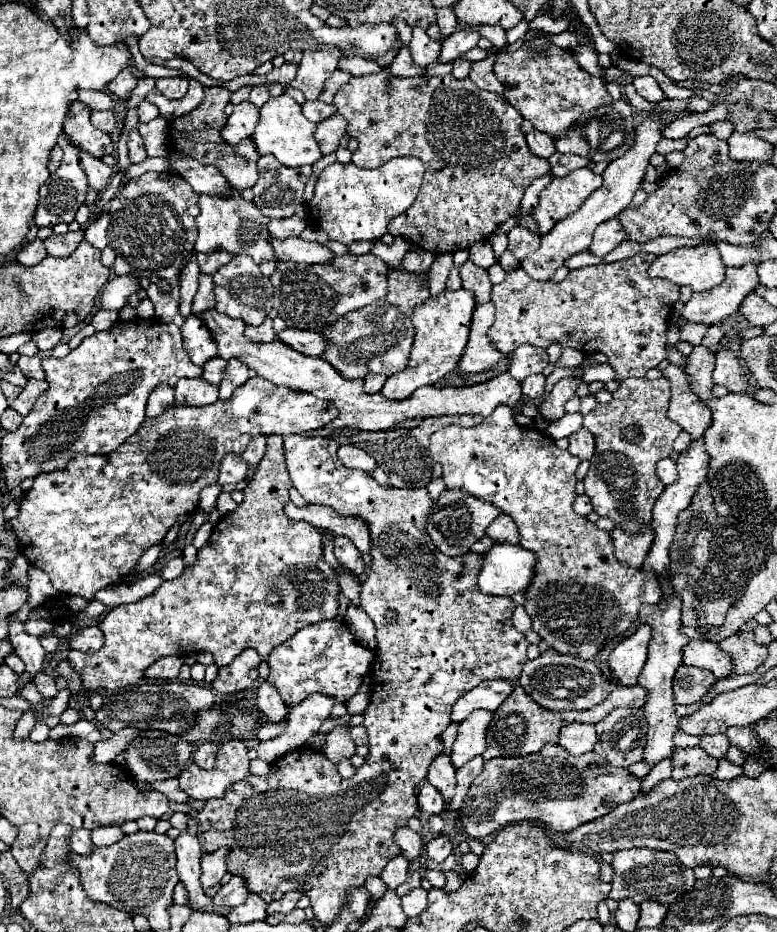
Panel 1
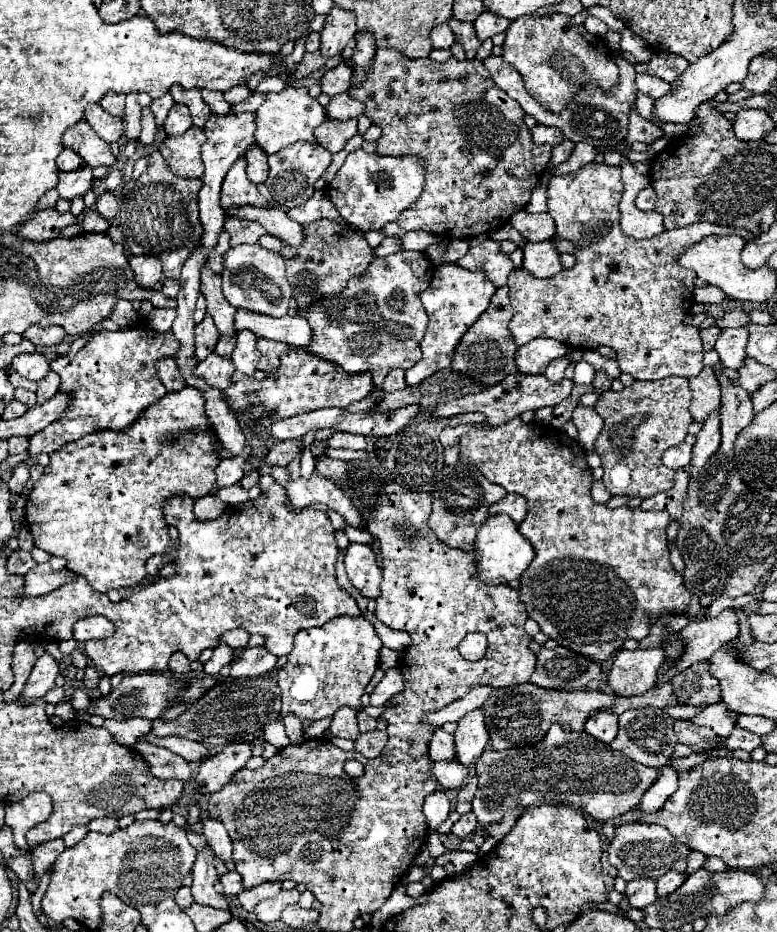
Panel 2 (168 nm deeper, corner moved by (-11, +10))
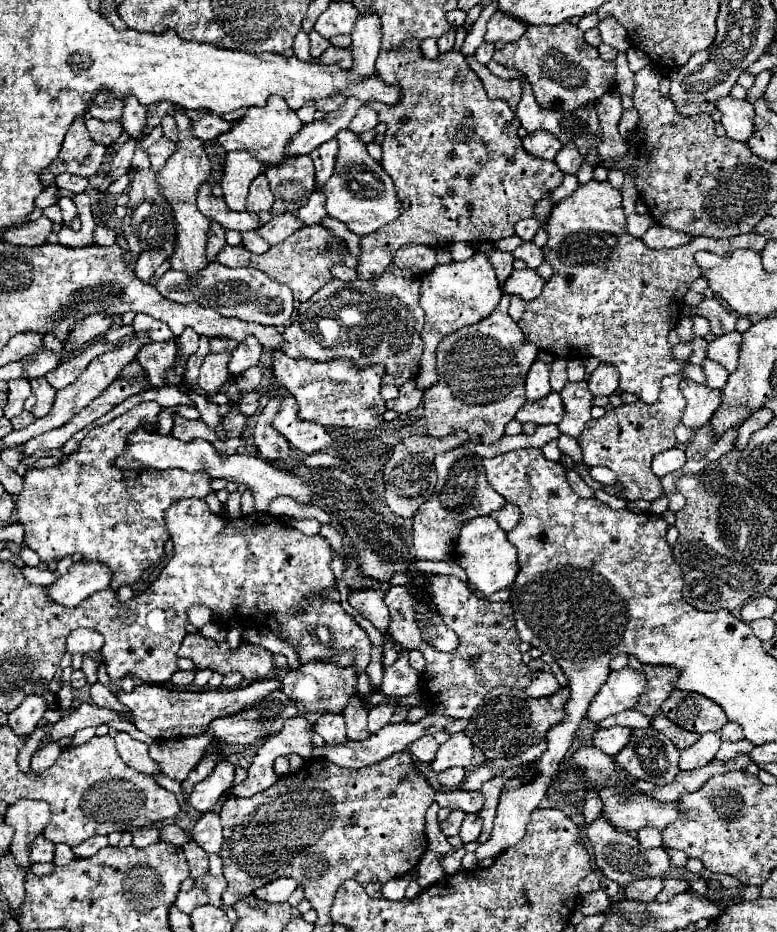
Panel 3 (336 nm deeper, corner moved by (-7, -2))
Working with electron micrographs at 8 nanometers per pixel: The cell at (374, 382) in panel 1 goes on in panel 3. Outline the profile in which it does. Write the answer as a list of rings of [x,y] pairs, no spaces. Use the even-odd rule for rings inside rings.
[[[407,380],[401,388],[399,388],[401,396],[397,400],[389,400],[387,402],[387,408],[389,410],[395,410],[397,414],[407,414],[411,412],[413,408],[417,408],[421,404],[421,398],[423,398],[423,390],[417,388],[415,380]]]

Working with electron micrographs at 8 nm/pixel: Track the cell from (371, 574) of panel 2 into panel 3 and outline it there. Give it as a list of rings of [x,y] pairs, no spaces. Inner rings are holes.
[[[357,590],[349,592],[349,604],[363,616],[367,618],[381,634],[387,632],[389,628],[389,608],[383,602],[385,594],[381,590]]]

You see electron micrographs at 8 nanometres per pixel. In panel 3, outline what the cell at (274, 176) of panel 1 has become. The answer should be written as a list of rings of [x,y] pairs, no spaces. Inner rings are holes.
[[[297,156],[293,160],[285,160],[285,164],[269,166],[265,170],[265,176],[269,178],[269,186],[275,196],[275,204],[271,210],[273,214],[295,214],[315,190],[313,160],[309,156]]]

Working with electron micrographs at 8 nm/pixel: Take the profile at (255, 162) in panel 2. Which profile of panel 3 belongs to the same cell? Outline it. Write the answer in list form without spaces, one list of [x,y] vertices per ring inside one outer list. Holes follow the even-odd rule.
[[[259,174],[251,188],[249,188],[249,196],[247,196],[247,210],[249,212],[261,212],[261,210],[271,210],[273,206],[273,194],[269,190],[269,182],[265,178],[265,174]]]

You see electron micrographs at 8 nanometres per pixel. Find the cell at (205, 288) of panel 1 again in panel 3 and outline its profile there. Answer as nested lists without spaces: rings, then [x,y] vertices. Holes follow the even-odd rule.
[[[211,220],[209,226],[209,240],[207,240],[207,258],[215,260],[217,252],[221,252],[221,248],[225,248],[225,230],[221,228],[221,224],[217,224],[215,220]]]

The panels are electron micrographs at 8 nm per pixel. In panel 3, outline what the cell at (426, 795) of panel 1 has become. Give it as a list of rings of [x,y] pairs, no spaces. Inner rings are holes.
[[[449,768],[441,774],[437,774],[437,780],[443,788],[459,788],[463,782],[463,776],[465,776],[463,768]]]

